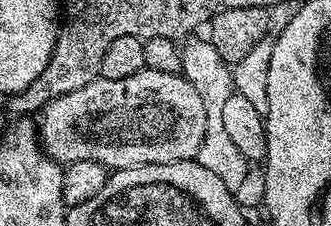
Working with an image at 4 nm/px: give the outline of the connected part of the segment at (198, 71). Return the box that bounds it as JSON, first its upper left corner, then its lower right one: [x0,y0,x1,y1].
[180,35,251,190]

